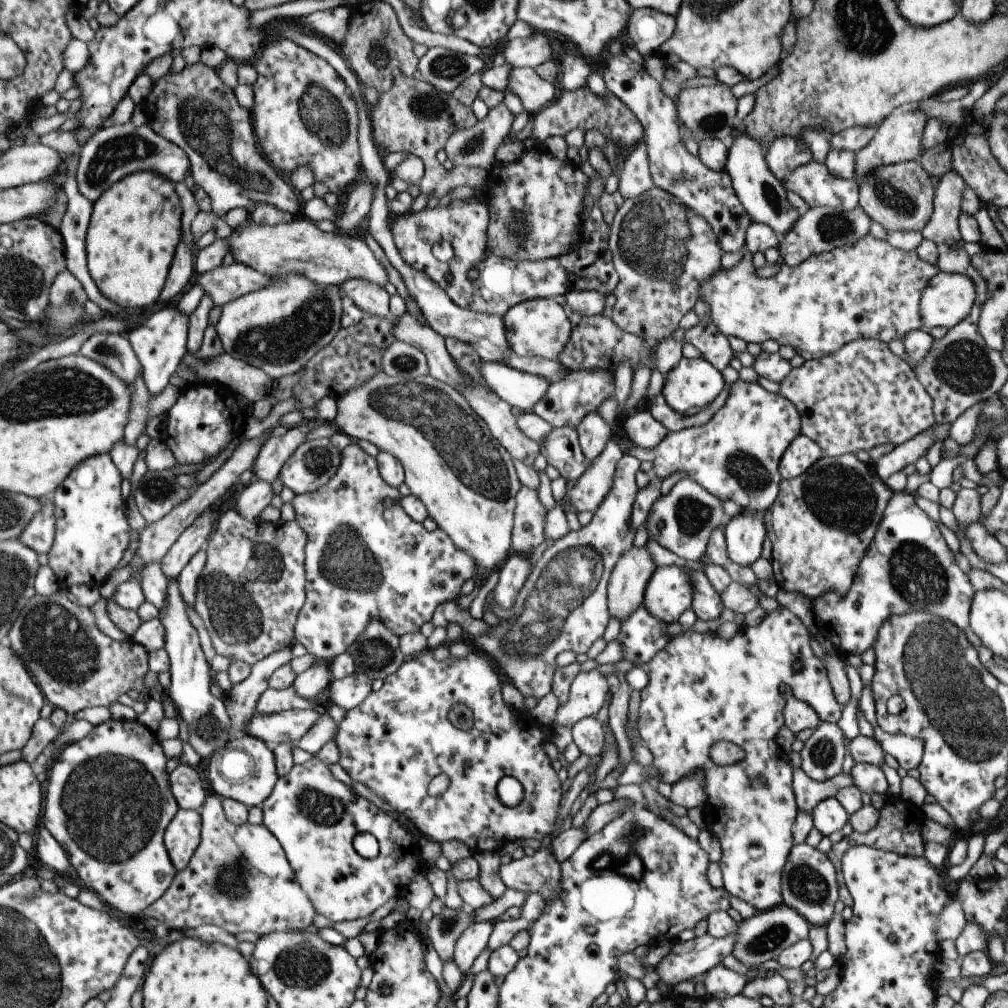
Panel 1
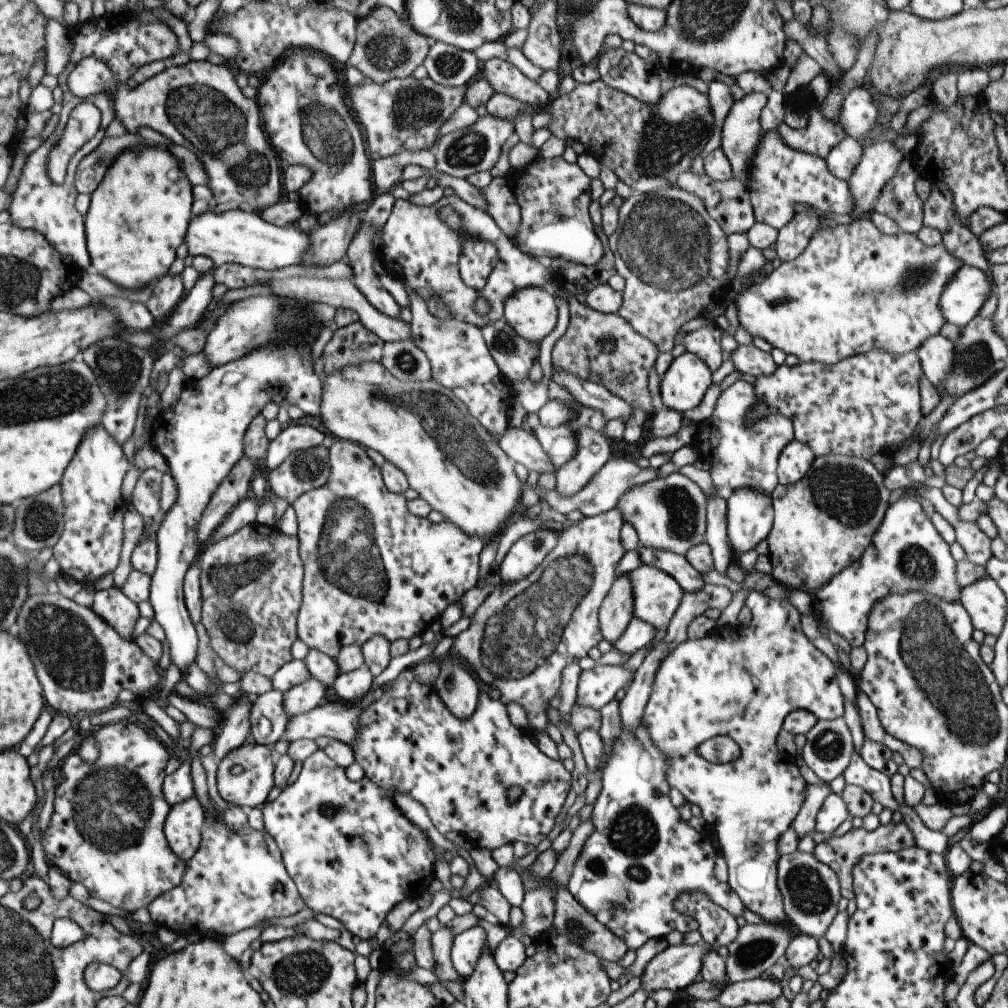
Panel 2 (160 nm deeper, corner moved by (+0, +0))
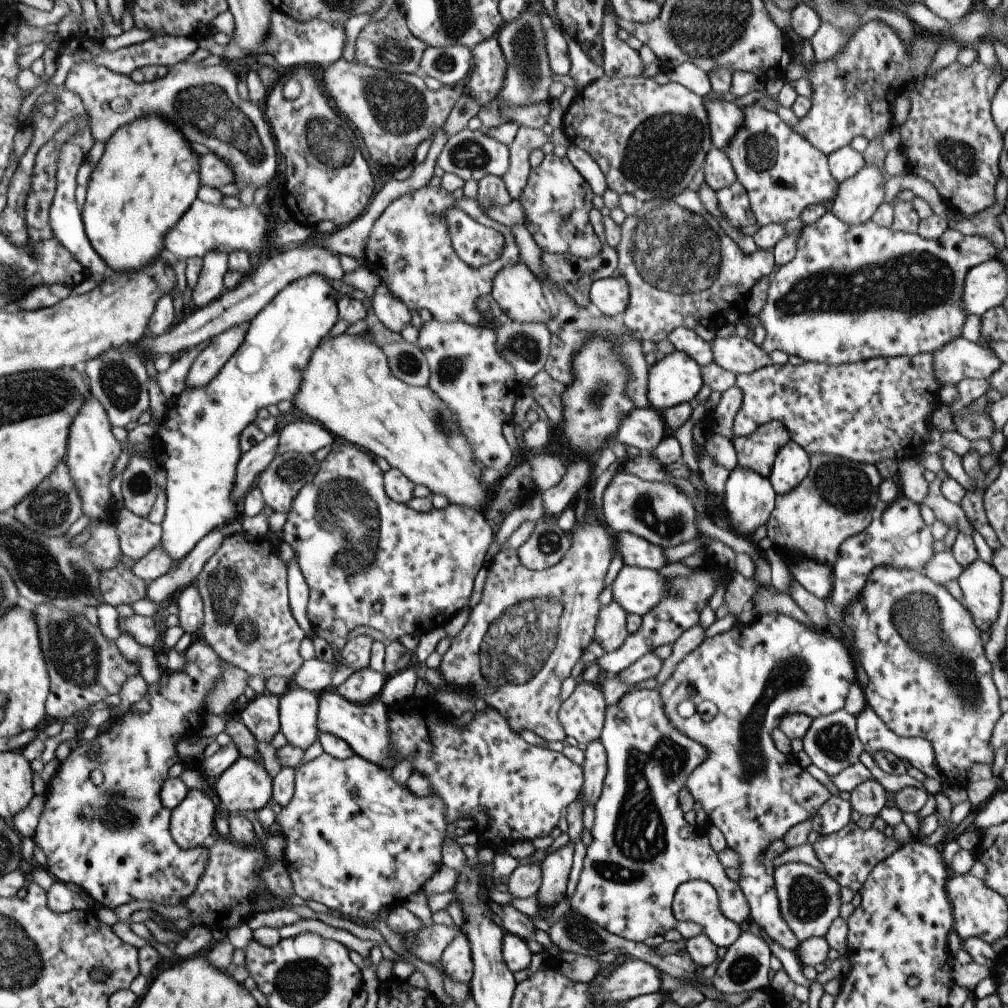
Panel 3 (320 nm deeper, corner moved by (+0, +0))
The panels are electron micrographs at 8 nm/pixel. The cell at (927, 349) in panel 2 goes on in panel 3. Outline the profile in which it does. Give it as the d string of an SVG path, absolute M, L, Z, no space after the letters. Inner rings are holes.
M963 337L950 340L932 353L932 374L941 387L957 384L963 378L983 378L999 368L999 357L991 349L980 347Z

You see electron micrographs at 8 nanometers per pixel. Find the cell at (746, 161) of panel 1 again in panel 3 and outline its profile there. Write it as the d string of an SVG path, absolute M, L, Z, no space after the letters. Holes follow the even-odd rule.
M701 98L707 113L712 146L723 150L735 129L742 126L742 110L734 103L719 98Z

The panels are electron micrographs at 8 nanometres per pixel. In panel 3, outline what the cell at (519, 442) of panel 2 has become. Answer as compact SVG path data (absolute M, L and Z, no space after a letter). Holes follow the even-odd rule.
M539 452L523 455L531 465L531 478L534 480L535 490L546 491L553 488L565 474L565 462L555 454Z

